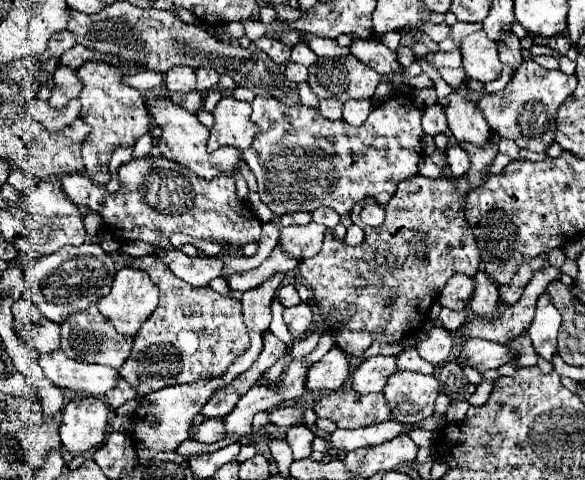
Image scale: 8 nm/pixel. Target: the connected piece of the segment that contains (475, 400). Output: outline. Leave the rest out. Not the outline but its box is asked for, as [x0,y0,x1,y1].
[468,380,493,406]

